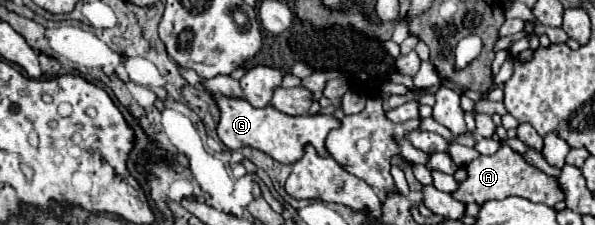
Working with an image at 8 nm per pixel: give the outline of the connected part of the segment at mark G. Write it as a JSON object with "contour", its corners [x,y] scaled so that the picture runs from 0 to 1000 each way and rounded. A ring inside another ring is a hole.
{"contour":[[[360,427],[366,489],[370,489],[370,542],[366,542],[366,613],[387,658],[400,667],[410,649],[430,658],[461,711],[474,729],[491,729],[508,702],[511,649],[524,640],[538,693],[551,693],[545,658],[545,622],[551,587],[565,560],[571,560],[568,524],[534,507],[534,516],[484,516],[467,498],[461,471],[447,480],[427,480],[413,436],[387,436],[387,427]]]}

